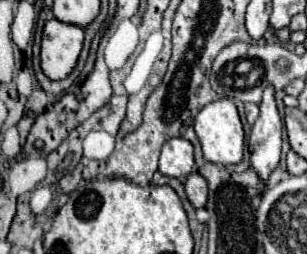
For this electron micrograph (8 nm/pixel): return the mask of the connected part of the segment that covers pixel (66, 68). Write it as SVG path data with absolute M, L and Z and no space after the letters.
M51 19L45 23L43 41L41 41L41 69L53 79L65 79L81 53L83 47L83 29L77 25L61 23Z

